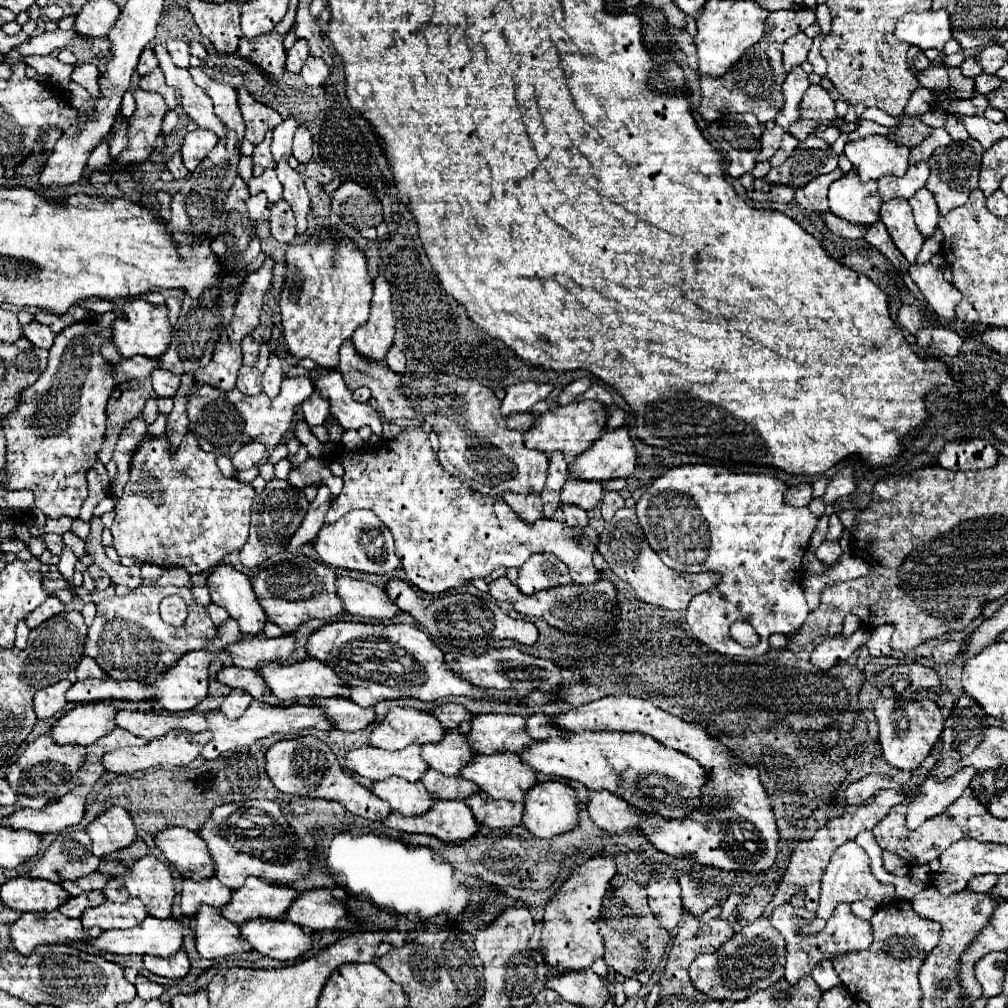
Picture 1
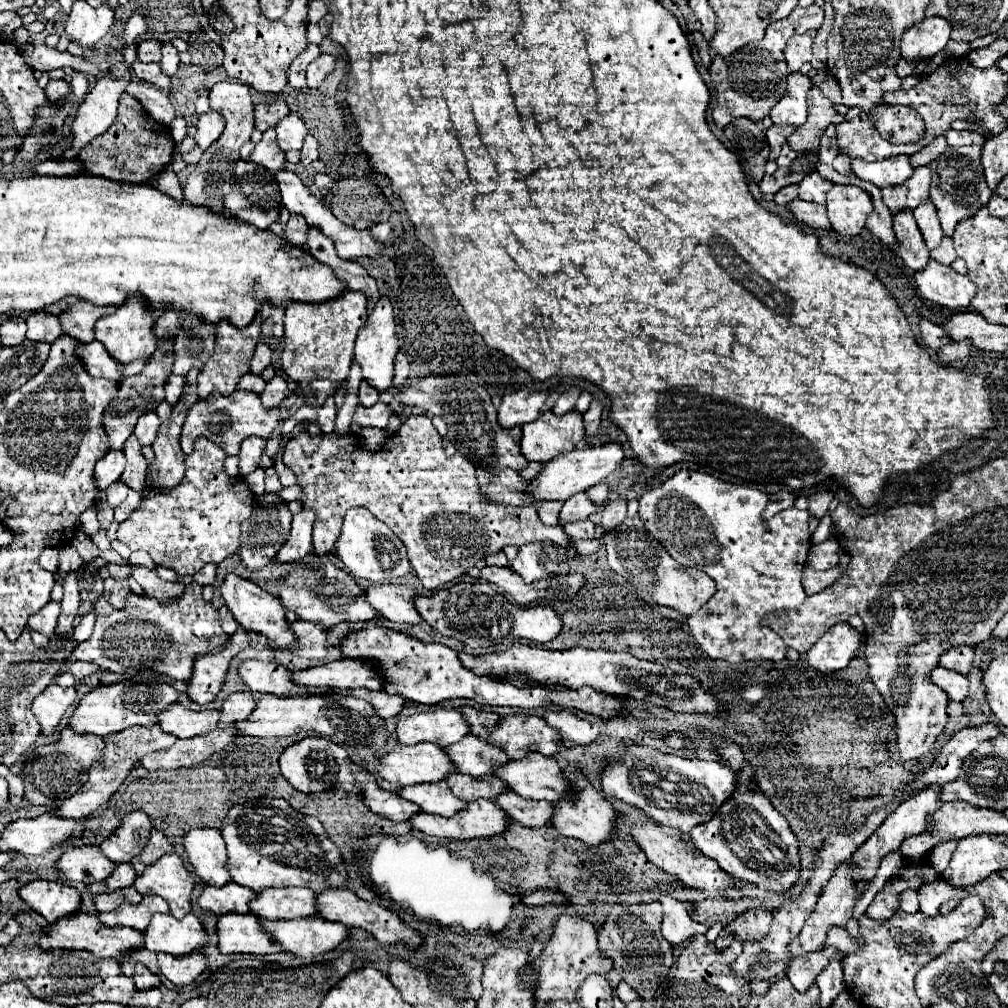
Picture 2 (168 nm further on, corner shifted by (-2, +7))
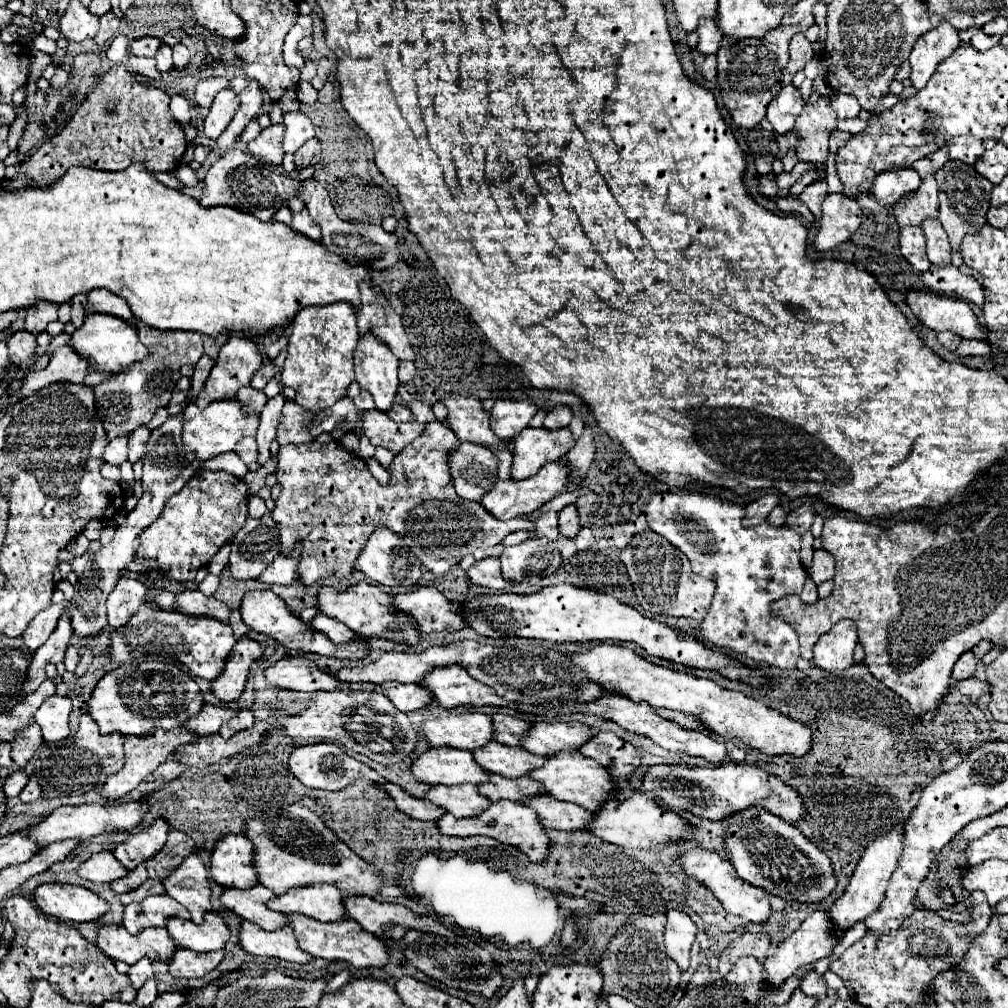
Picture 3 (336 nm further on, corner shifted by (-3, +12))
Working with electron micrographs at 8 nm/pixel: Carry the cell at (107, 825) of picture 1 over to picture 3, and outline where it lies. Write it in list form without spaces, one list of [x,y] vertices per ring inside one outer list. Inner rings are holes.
[[[156,819],[154,823],[144,827],[140,833],[130,835],[112,853],[118,857],[118,861],[126,869],[134,869],[136,865],[152,857],[152,853],[158,853],[164,847],[166,833],[168,833],[168,823],[164,819]]]

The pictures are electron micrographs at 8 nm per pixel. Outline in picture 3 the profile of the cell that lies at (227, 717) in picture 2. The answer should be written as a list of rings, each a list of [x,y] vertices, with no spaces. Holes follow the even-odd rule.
[[[236,709],[236,715],[220,727],[220,735],[228,739],[244,727],[252,727],[252,723],[254,723],[254,715],[250,709]]]

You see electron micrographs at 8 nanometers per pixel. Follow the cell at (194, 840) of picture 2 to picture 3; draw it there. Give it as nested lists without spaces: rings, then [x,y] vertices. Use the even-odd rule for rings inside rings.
[[[222,835],[210,855],[212,879],[222,887],[248,889],[256,885],[252,869],[252,843],[244,835]]]

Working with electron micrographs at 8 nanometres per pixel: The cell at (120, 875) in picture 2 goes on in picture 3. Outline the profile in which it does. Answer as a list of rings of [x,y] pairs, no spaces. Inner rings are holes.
[[[138,865],[136,869],[128,871],[128,877],[124,877],[122,881],[124,881],[124,885],[126,885],[128,889],[136,889],[136,887],[140,887],[146,879],[148,879],[146,867],[144,867],[144,865]]]

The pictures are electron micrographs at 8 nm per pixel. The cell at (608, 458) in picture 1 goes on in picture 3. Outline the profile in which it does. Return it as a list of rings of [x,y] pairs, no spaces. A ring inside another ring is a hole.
[[[562,459],[560,461],[552,461],[548,465],[544,465],[544,469],[540,469],[534,477],[528,479],[506,479],[506,481],[498,481],[486,495],[484,501],[480,501],[480,505],[484,505],[484,509],[490,509],[490,513],[494,517],[500,519],[512,519],[516,515],[528,515],[538,511],[544,503],[548,503],[552,497],[564,493],[568,489],[568,483],[572,481],[570,477],[570,465],[566,465]]]

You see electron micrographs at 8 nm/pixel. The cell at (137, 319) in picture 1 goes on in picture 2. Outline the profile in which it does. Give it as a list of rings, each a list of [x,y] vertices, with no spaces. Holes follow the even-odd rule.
[[[131,296],[123,306],[117,308],[117,312],[113,312],[111,316],[99,318],[99,322],[95,322],[95,340],[99,340],[107,348],[109,356],[121,364],[129,364],[131,360],[149,358],[157,346],[155,336],[151,332],[151,326],[157,320],[157,316],[159,312],[153,312],[151,308],[147,308],[141,296]]]

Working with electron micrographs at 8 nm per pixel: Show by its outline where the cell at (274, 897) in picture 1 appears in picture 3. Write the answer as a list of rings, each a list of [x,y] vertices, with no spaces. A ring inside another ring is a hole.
[[[310,885],[270,899],[268,907],[280,913],[302,913],[318,921],[340,921],[346,915],[340,899],[342,893],[334,885]]]

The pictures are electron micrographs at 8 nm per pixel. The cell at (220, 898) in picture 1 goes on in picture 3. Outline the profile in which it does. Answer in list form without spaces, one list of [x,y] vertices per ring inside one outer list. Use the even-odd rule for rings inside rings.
[[[254,885],[250,889],[226,887],[224,893],[220,895],[220,901],[222,901],[222,907],[226,907],[228,911],[240,915],[246,921],[260,925],[266,931],[272,931],[288,923],[282,913],[270,911],[266,907],[266,901],[272,897],[274,893],[270,889],[264,889],[262,885]]]

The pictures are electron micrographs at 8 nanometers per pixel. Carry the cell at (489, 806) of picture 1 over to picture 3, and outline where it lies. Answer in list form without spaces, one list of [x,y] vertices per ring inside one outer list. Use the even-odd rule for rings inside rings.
[[[530,795],[524,799],[526,805],[534,807],[538,813],[540,825],[546,829],[564,829],[564,831],[576,831],[586,829],[588,821],[592,819],[592,813],[580,805],[558,801],[548,795]]]

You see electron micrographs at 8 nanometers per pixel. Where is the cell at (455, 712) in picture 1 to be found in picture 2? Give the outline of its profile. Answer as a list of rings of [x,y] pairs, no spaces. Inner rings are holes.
[[[463,706],[459,708],[459,712],[465,716],[465,720],[469,722],[473,734],[481,740],[489,740],[491,732],[495,730],[495,726],[499,724],[501,716],[499,714],[493,714],[493,712],[483,712],[483,710],[477,710],[477,708],[469,708],[469,706]]]

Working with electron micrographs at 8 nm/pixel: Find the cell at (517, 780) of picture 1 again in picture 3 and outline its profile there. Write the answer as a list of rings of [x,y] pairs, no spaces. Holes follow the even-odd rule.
[[[564,751],[564,753],[554,753],[554,755],[546,757],[544,765],[538,767],[538,769],[534,769],[534,771],[530,771],[528,777],[532,777],[538,783],[542,783],[544,791],[550,797],[554,797],[558,801],[570,801],[570,803],[582,805],[582,807],[590,809],[592,813],[598,811],[600,803],[614,789],[610,773],[600,763],[596,763],[590,757],[580,755],[578,751]]]

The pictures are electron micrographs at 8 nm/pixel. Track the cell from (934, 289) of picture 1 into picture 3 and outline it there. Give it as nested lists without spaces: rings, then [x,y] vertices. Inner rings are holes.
[[[932,265],[928,271],[922,273],[922,283],[938,295],[954,295],[968,303],[976,303],[978,307],[982,307],[984,303],[984,293],[976,277],[962,273],[954,265]]]

